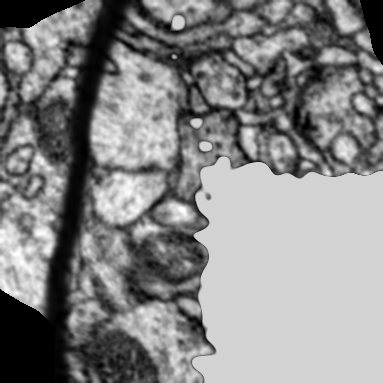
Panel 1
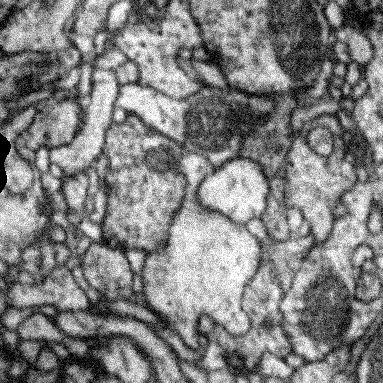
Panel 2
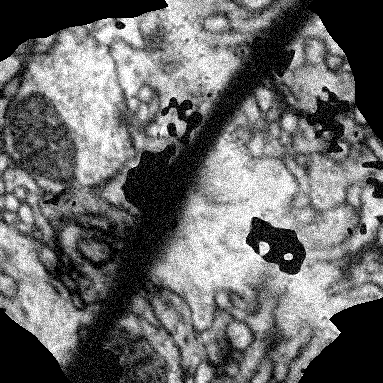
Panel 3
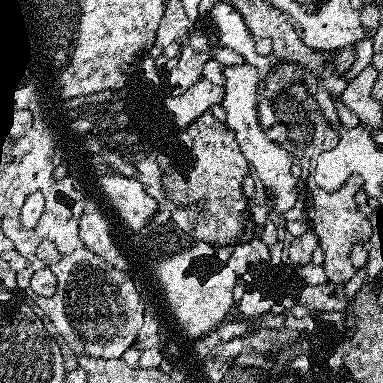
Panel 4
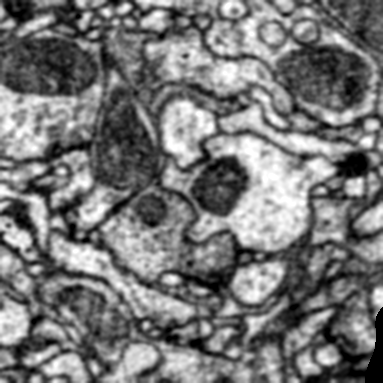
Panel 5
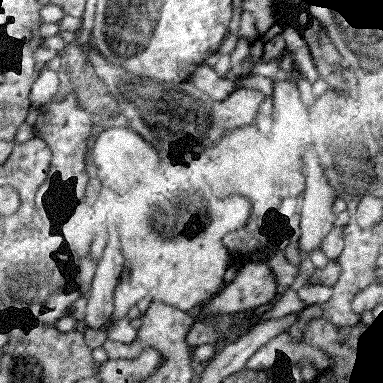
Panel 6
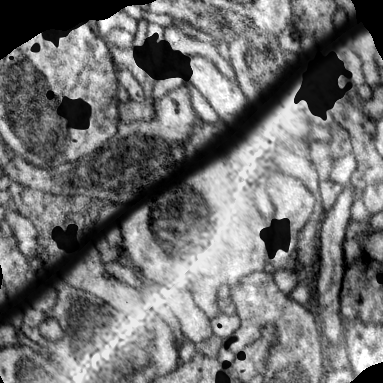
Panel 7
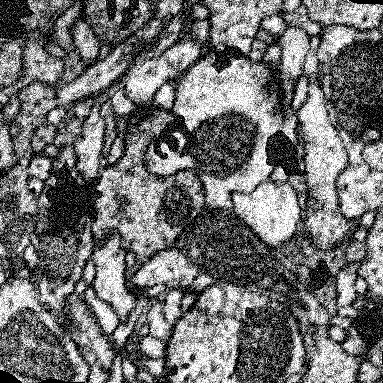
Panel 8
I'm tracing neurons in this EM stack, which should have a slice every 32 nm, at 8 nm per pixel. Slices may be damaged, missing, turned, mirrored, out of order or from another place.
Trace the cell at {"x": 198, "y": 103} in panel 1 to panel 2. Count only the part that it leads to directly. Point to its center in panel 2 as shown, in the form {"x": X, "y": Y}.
{"x": 136, "y": 258}

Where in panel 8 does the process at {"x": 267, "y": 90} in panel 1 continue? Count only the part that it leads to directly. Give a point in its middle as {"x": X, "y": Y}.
{"x": 45, "y": 133}

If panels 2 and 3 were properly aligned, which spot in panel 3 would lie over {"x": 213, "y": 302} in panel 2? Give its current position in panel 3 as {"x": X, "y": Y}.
{"x": 203, "y": 284}

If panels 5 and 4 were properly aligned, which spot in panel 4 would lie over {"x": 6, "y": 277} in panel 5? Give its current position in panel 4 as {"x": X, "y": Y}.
{"x": 279, "y": 20}

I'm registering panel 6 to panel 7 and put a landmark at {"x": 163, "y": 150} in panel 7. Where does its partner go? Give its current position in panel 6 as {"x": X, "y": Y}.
{"x": 204, "y": 121}

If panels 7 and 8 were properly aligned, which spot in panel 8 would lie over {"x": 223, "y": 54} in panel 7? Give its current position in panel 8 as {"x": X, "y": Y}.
{"x": 81, "y": 286}

